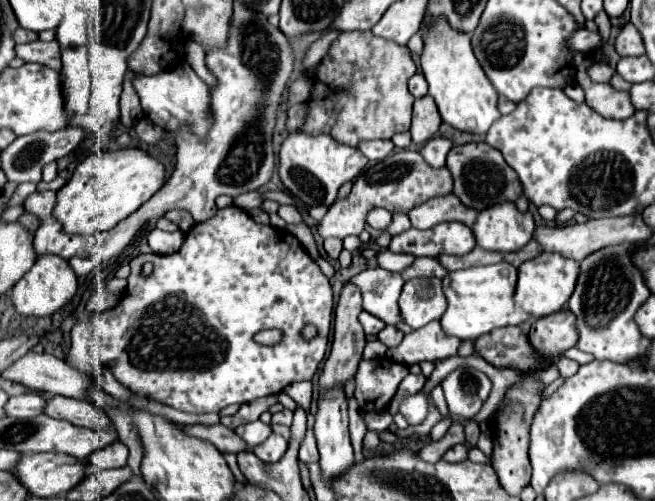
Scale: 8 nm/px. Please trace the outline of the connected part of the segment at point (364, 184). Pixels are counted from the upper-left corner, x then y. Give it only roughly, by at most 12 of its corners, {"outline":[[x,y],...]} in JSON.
{"outline":[[399,150],[357,176],[319,234],[365,230],[373,208],[407,214],[453,192],[445,166]]}

